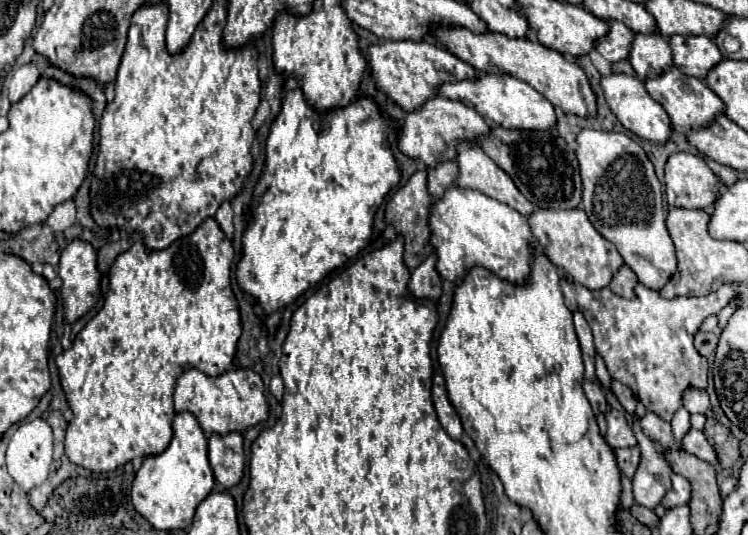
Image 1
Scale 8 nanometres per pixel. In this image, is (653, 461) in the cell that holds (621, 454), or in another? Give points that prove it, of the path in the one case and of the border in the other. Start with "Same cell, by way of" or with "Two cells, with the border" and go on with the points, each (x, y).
Two cells, with the border (632, 480), (634, 478), (635, 472), (637, 471), (641, 459), (641, 451), (639, 445), (637, 445)

